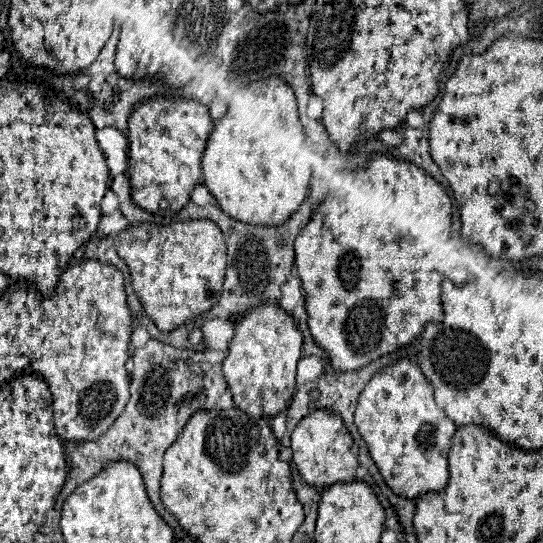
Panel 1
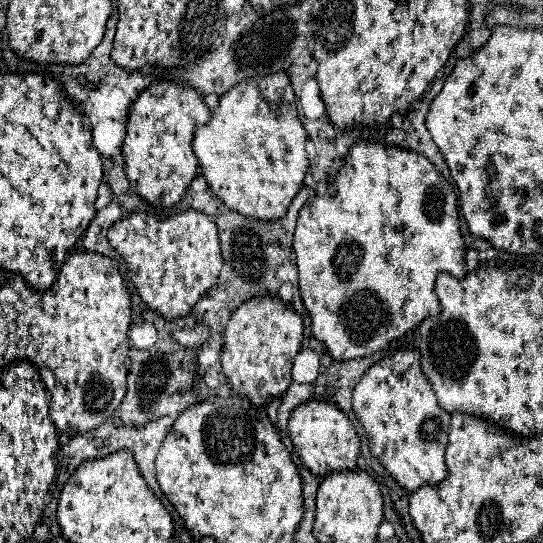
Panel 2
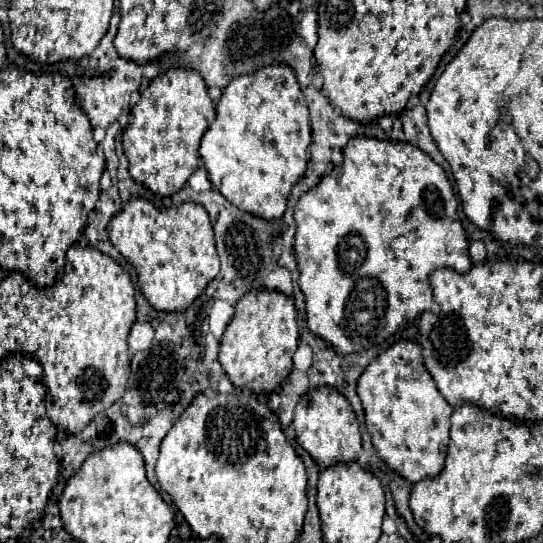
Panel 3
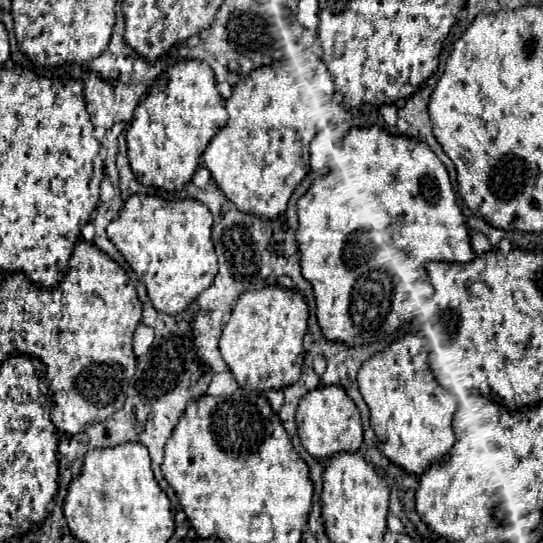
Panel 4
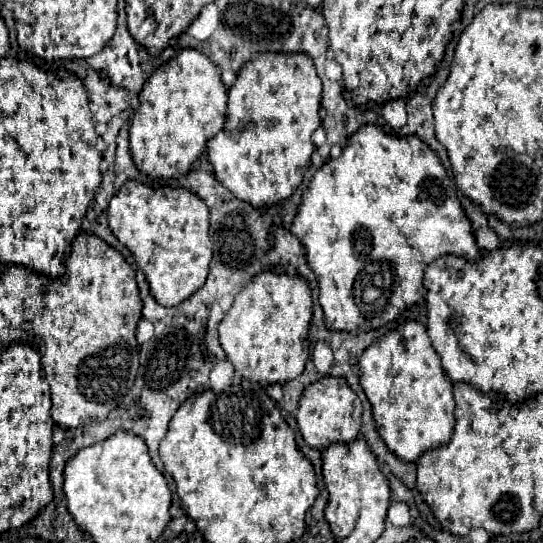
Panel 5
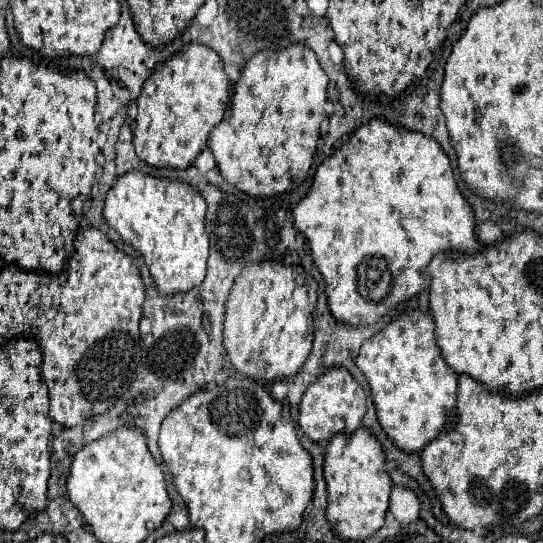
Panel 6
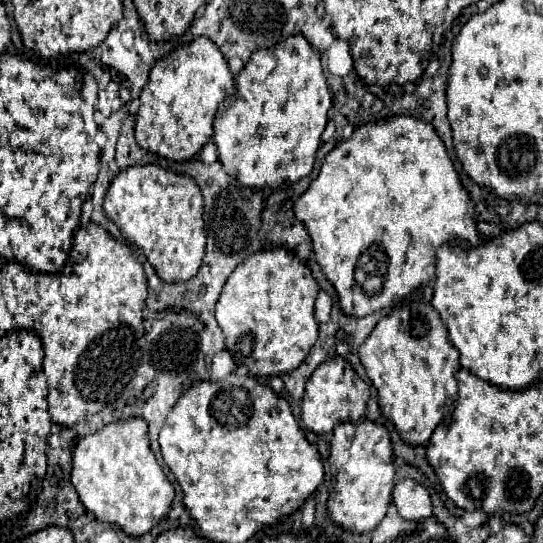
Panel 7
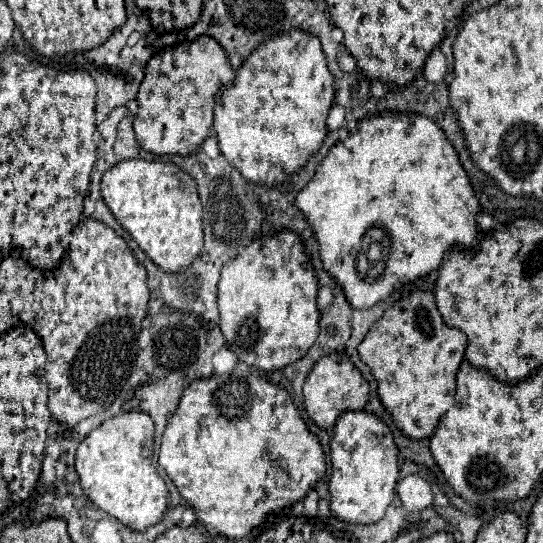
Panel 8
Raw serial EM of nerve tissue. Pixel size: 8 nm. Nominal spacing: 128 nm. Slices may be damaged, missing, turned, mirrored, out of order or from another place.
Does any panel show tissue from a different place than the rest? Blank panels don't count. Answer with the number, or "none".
none

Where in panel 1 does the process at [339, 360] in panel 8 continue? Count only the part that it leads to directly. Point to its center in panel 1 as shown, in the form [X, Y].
[322, 449]

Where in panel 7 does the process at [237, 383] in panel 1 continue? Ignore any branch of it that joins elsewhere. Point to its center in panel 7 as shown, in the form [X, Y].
[266, 309]

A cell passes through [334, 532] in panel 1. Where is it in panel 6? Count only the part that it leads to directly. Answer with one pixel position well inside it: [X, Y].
[359, 492]

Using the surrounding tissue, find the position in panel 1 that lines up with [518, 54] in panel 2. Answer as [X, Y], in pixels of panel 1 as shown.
[514, 51]

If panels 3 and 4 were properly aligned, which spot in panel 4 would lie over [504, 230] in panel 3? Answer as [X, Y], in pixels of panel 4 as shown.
[502, 226]

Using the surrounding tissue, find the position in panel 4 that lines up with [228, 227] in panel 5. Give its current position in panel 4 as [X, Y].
[230, 231]

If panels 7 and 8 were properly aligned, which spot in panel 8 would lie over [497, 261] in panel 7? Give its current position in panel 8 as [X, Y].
[497, 261]

